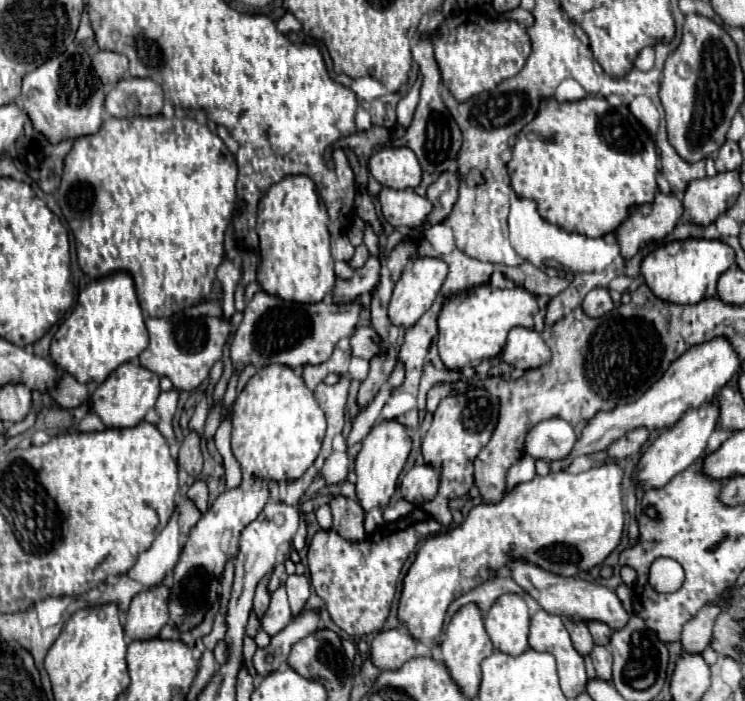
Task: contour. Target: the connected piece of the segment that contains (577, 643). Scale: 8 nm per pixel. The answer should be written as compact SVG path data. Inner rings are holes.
M565 620L565 626L567 626L567 632L571 636L571 642L573 642L573 648L581 654L581 656L587 656L591 650L593 650L593 638L587 630L587 626L583 622L579 624L573 624L569 620Z

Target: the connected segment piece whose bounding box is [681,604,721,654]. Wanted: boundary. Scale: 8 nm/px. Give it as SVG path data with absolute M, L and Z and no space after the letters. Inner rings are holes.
M705 606L703 610L699 610L699 614L689 620L683 626L683 634L681 634L681 644L683 644L683 652L687 654L701 654L711 640L711 632L713 632L713 622L719 614L721 606Z

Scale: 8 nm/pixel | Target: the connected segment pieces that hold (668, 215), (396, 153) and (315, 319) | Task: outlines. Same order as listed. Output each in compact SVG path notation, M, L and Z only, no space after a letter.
M657 192L651 204L637 206L623 226L617 228L615 236L621 248L623 258L633 258L641 246L649 242L663 240L667 234L673 232L675 222L683 214L683 204L675 194Z
M383 148L369 160L369 172L375 180L393 190L417 188L421 182L421 164L411 148Z
M259 290L253 300L243 310L243 322L239 324L235 338L231 342L231 362L237 374L251 362L253 366L269 366L269 364L283 364L289 368L307 366L307 364L321 364L325 362L335 344L351 336L361 314L361 304L353 302L347 306L337 306L333 302L317 302L317 304L297 304L285 302L277 296L271 296Z

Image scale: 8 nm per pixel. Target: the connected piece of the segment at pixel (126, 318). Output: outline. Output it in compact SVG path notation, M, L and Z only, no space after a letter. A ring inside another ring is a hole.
M115 272L89 284L79 294L77 306L51 340L51 358L77 382L101 384L119 364L135 360L147 348L147 342L149 336L133 278L125 272Z

